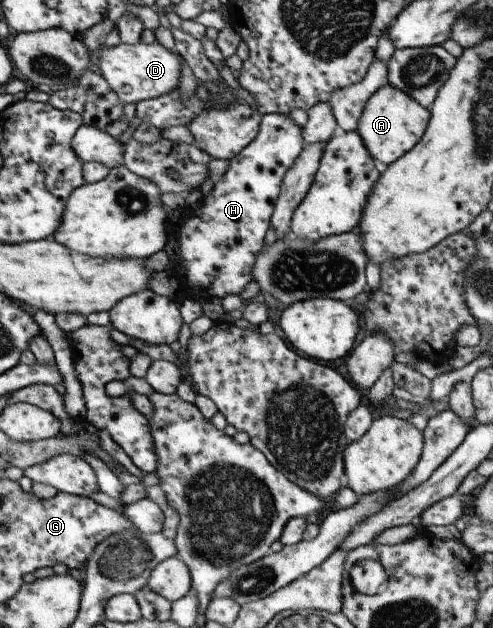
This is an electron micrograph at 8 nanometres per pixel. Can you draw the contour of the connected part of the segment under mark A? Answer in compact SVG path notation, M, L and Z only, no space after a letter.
M387 85L378 88L366 100L355 131L362 140L362 146L366 148L368 156L381 168L390 165L418 143L428 125L428 118L428 109L422 108L404 92Z

